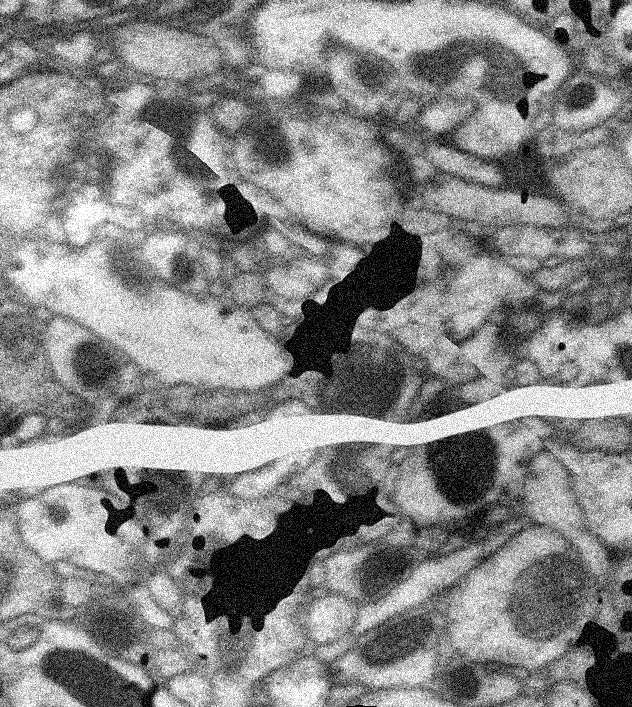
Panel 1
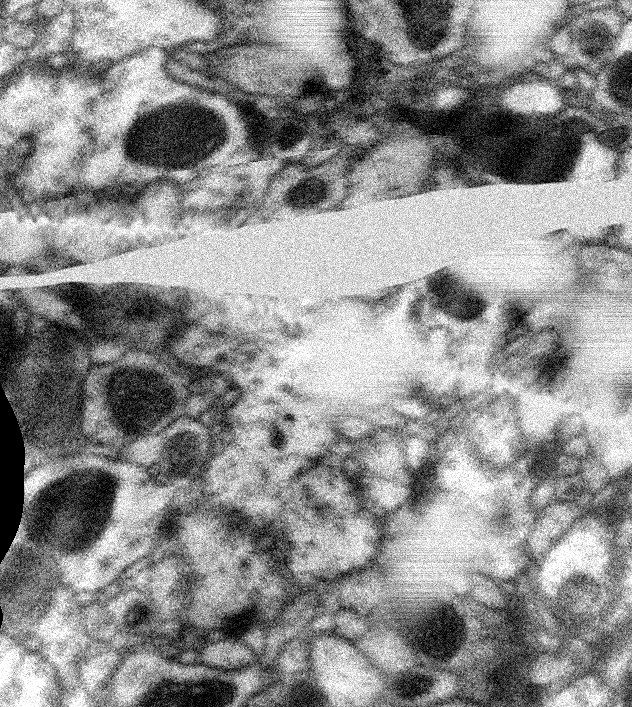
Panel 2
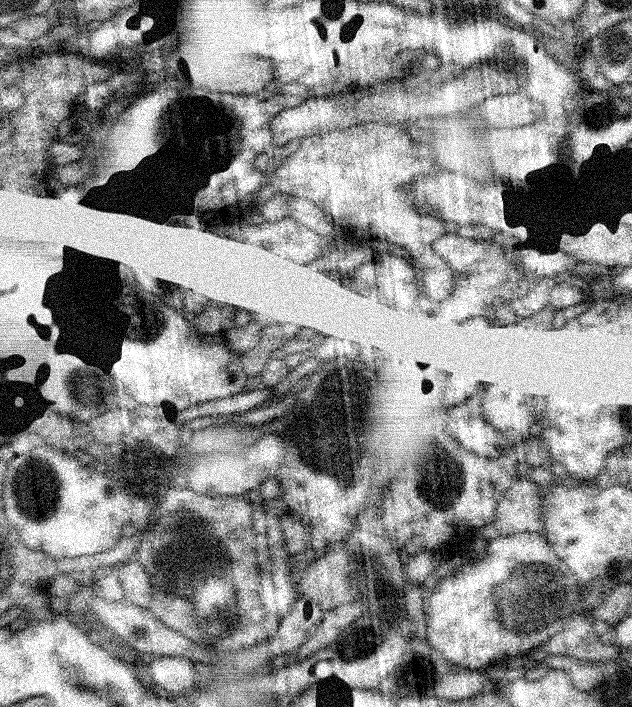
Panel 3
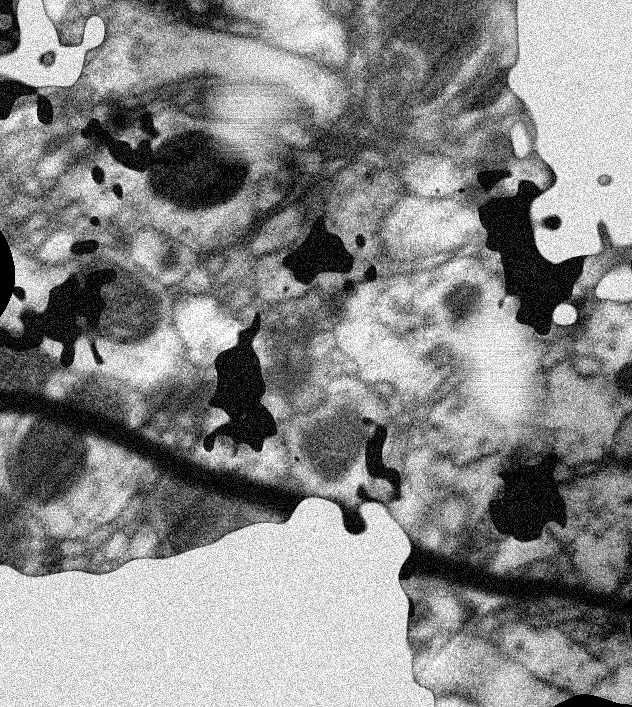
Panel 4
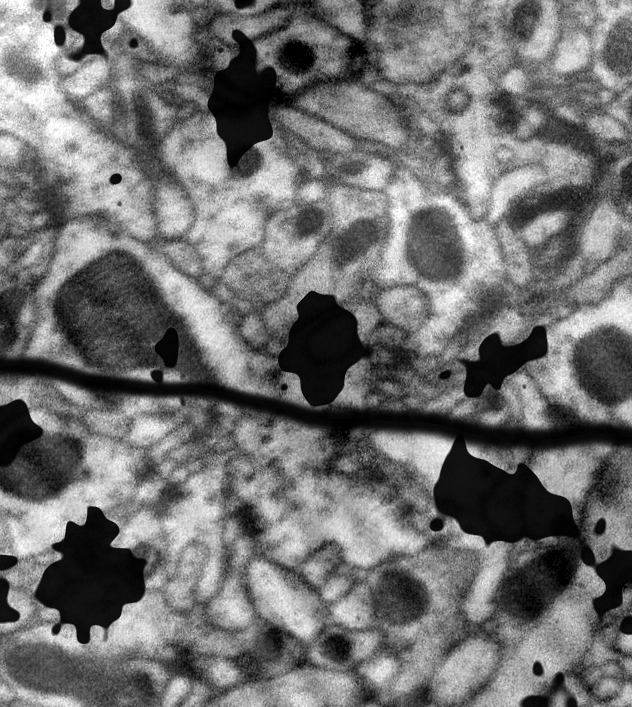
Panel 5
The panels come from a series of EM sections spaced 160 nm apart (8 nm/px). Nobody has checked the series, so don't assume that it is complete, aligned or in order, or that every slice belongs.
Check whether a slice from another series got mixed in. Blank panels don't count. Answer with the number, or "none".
none

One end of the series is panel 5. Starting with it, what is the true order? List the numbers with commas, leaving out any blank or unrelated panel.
5, 2, 4, 3, 1

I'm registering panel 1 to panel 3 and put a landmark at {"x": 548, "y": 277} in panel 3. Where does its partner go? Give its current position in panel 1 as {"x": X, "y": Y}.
{"x": 524, "y": 259}

